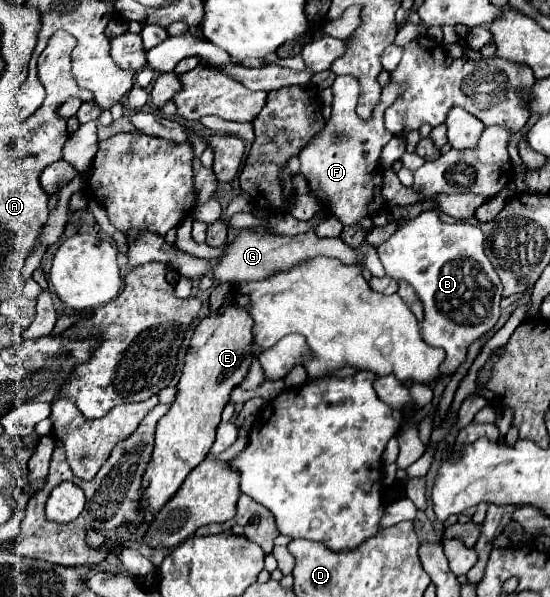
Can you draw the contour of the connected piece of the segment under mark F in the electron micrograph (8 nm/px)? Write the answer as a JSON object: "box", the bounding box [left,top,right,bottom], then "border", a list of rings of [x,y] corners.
{"box":[300,77,402,225],"border":[[[336,77],[332,85],[332,117],[324,131],[318,133],[300,153],[302,173],[308,179],[312,195],[320,197],[326,209],[330,209],[344,225],[356,225],[362,217],[374,215],[384,205],[384,199],[378,199],[376,195],[376,191],[382,187],[378,159],[384,145],[392,139],[392,133],[384,127],[384,114],[402,93],[396,83],[385,86],[372,117],[366,121],[356,115],[356,101],[360,93],[358,87],[360,85],[354,77]]]}

